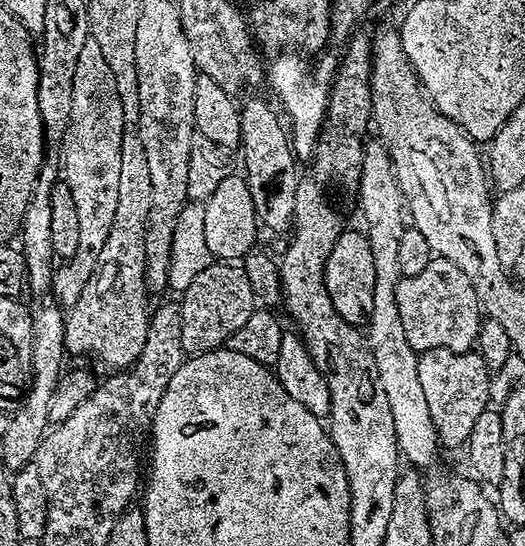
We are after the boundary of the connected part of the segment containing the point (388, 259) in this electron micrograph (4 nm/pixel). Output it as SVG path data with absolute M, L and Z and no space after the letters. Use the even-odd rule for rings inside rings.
M379 137L369 138L363 144L364 160L361 165L360 211L364 214L363 226L374 253L374 309L366 325L366 334L378 361L378 373L382 377L382 389L390 400L390 413L394 416L394 433L405 460L417 468L428 467L436 459L438 440L434 421L430 417L430 405L426 405L426 393L418 381L418 355L406 341L406 329L402 329L402 317L398 317L396 290L402 278L398 267L402 237L406 230L406 204L404 194L396 180L396 170L388 152L388 146Z

